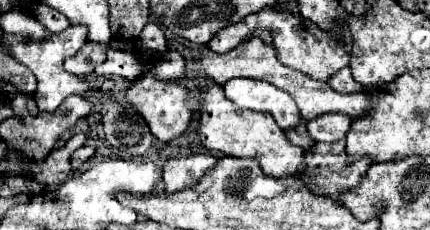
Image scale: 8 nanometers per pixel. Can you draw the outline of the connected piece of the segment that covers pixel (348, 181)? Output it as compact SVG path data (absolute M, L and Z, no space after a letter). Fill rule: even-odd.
M346 140L314 144L310 150L306 150L306 162L308 170L300 174L300 180L308 184L310 190L328 194L332 198L340 196L344 190L356 188L372 166L368 156L350 162L346 154ZM310 170L314 180L310 180Z

